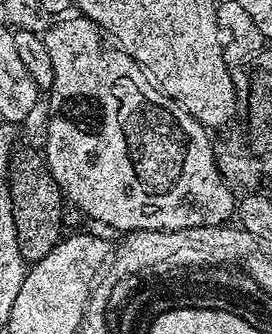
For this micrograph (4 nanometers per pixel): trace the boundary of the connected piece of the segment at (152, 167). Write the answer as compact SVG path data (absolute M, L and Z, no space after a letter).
M75 16L57 20L43 34L46 51L50 51L50 60L54 63L54 83L47 94L47 97L49 96L48 138L44 141L42 152L44 160L48 162L48 169L58 183L60 192L64 194L71 204L73 201L86 216L93 217L94 220L101 221L102 224L109 225L112 229L120 229L119 231L160 229L162 232L172 232L182 231L183 228L223 225L231 222L238 209L238 197L230 188L228 182L224 180L224 176L220 174L218 166L216 166L216 151L214 141L208 138L211 137L209 130L205 129L203 125L199 125L177 101L171 101L162 90L156 88L152 78L141 69L140 64L134 58L126 55L118 47L113 47L111 44L108 44L109 46L104 45L105 38L102 36L100 26L93 23L89 17Z

